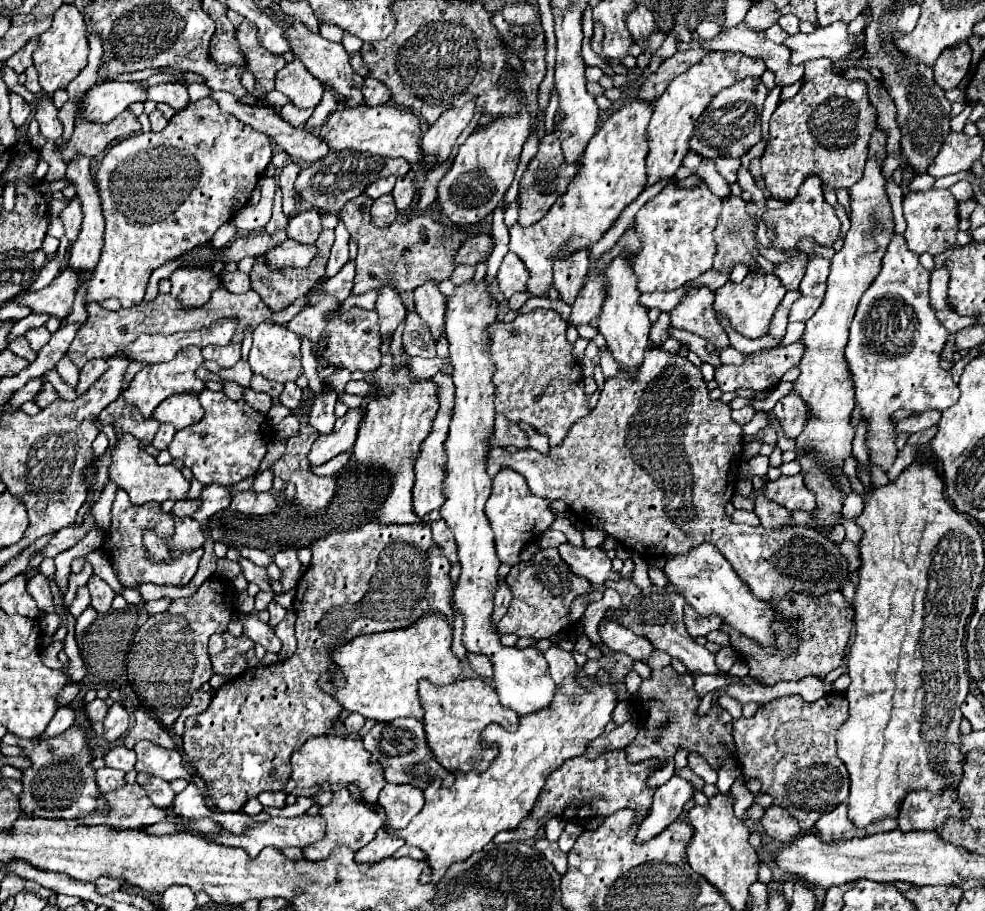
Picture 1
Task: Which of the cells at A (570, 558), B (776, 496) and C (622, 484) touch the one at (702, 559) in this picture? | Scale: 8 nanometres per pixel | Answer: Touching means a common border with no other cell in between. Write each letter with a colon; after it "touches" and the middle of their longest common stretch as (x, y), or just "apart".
A: apart
B: apart
C: touches (730, 566)

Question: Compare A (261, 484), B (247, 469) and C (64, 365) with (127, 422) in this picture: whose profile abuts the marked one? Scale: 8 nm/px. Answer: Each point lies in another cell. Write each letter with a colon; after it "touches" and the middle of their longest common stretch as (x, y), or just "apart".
A: apart
B: apart
C: apart

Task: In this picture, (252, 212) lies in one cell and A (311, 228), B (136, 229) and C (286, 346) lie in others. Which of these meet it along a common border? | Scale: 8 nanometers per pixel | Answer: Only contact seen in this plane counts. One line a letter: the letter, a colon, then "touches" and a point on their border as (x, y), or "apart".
A: apart
B: touches (239, 210)
C: apart

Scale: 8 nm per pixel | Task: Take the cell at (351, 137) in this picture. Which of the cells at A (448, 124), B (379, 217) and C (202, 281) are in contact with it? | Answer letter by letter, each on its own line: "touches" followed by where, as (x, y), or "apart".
A: touches (422, 147)
B: apart
C: apart

